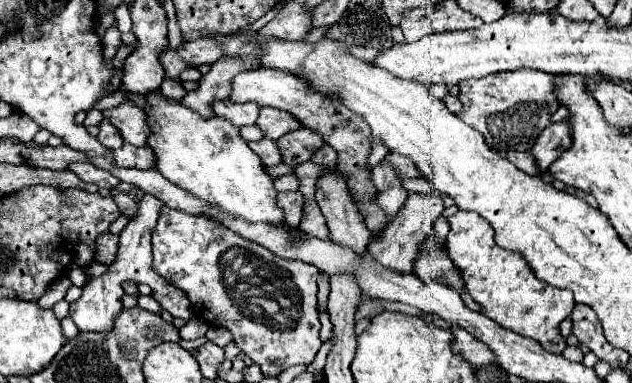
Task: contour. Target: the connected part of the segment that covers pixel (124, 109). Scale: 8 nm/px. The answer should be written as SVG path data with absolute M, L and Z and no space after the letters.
M121 102L111 110L103 110L103 118L117 126L125 142L133 146L145 146L149 126L147 126L147 116L141 108L137 108L131 102Z

